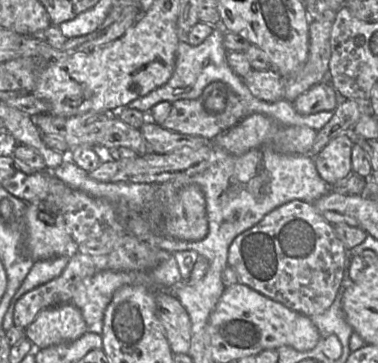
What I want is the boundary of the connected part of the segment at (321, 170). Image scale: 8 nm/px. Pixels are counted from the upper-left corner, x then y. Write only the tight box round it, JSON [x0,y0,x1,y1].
[314,133,354,186]

